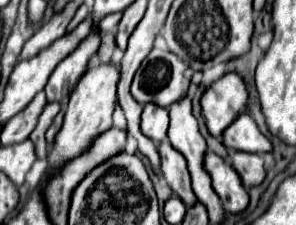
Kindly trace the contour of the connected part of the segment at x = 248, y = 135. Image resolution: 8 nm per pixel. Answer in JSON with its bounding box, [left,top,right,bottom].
[224,113,272,155]

